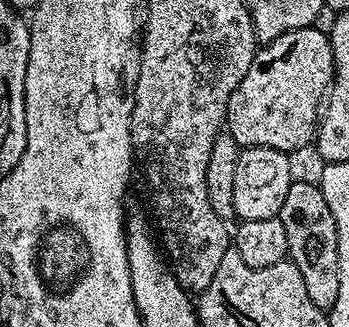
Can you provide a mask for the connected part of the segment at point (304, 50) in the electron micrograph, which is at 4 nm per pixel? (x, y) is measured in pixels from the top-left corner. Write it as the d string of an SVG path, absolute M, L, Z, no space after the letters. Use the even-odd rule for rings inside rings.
M315 26L296 28L279 38L262 43L251 62L251 70L243 74L243 82L231 94L227 131L242 149L273 147L275 150L295 154L300 148L314 143L323 101L333 82L333 51L328 32L320 32Z

